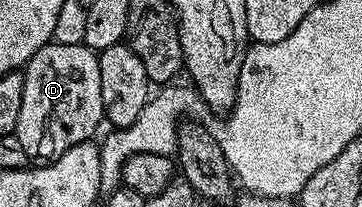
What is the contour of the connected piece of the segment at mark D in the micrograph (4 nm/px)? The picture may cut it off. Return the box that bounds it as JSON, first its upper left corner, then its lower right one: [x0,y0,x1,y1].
[17,41,105,164]

